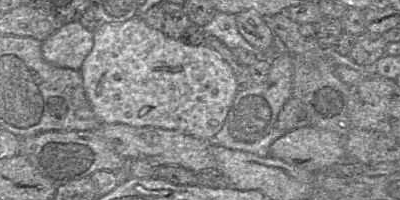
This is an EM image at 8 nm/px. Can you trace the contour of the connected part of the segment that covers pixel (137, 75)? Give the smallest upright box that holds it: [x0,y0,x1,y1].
[79,17,239,141]

